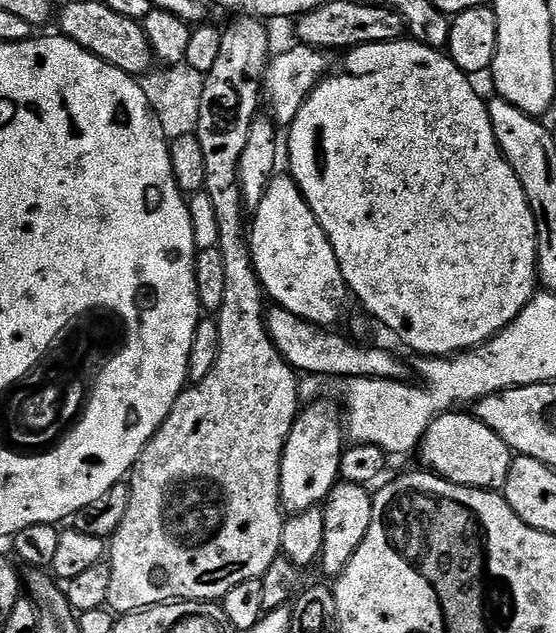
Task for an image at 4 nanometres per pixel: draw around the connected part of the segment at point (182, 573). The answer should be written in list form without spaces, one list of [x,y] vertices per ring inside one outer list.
[[[247,17],[233,18],[233,23],[223,28],[222,49],[218,52],[218,58],[214,69],[210,69],[204,76],[205,89],[202,91],[201,117],[198,119],[195,134],[202,145],[202,153],[206,157],[206,185],[203,194],[214,201],[214,214],[218,217],[218,241],[222,253],[222,261],[226,261],[226,294],[222,300],[222,309],[218,312],[220,324],[220,348],[218,349],[218,361],[214,361],[214,369],[206,373],[201,383],[189,386],[181,391],[176,404],[170,409],[170,413],[164,419],[164,423],[154,433],[154,437],[144,446],[144,452],[136,458],[136,466],[130,472],[130,505],[126,509],[126,517],[122,517],[122,525],[113,533],[110,540],[110,566],[112,573],[110,577],[110,593],[108,594],[107,606],[117,616],[131,615],[133,611],[145,611],[148,607],[155,607],[157,603],[175,603],[177,601],[220,601],[223,600],[234,585],[242,585],[242,581],[251,579],[263,579],[266,569],[281,554],[282,529],[286,512],[280,505],[280,462],[284,446],[288,440],[288,434],[294,424],[296,416],[302,407],[300,397],[300,385],[297,372],[287,361],[280,356],[274,341],[270,341],[268,326],[264,324],[266,314],[266,292],[260,283],[256,267],[252,264],[252,244],[246,234],[246,208],[242,201],[242,189],[238,177],[238,163],[242,161],[242,149],[246,149],[246,137],[250,137],[250,125],[257,118],[259,107],[262,107],[262,80],[264,71],[270,62],[270,50],[268,51],[268,31],[263,22],[258,19]]]

